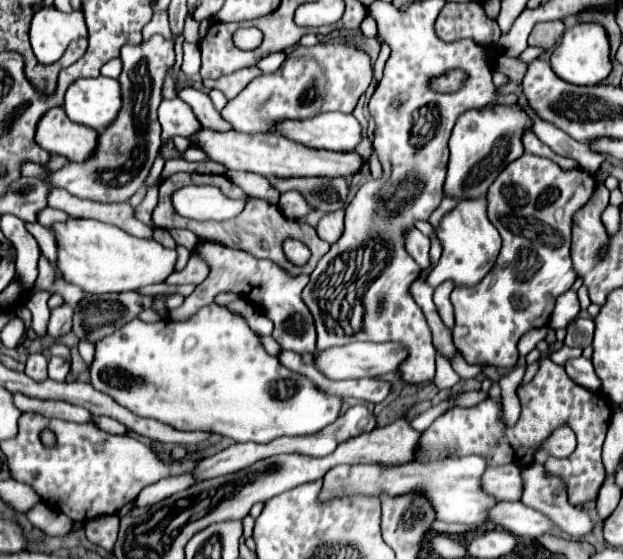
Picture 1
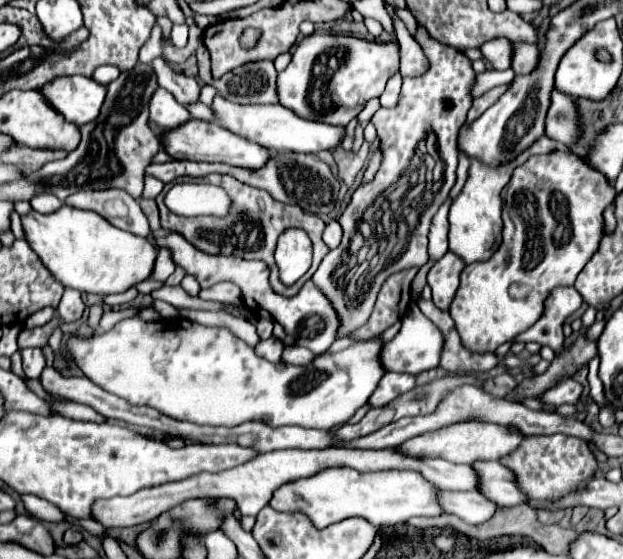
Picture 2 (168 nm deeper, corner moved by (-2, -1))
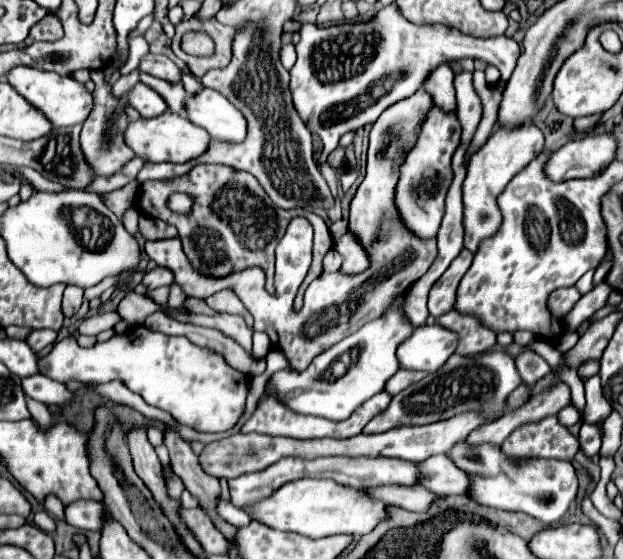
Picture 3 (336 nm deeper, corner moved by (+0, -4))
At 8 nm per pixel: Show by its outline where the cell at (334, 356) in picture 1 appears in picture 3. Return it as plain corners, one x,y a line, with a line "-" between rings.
439,324
415,326
409,340
397,348
397,358
405,370
437,372
447,358
455,352
457,334
441,328

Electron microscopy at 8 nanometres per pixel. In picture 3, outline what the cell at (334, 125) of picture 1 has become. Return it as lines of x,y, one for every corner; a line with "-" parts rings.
209,88
187,100
187,118
221,142
239,144
247,136
245,116
225,96

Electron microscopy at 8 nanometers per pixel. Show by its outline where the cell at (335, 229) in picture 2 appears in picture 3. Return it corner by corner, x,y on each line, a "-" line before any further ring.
331,248
323,258
323,268
325,272
335,272
339,266
341,266
341,256
335,252
335,248

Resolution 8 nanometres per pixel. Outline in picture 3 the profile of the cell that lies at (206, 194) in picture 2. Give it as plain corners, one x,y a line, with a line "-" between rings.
171,194
171,198
169,198
169,208
173,210
173,212
177,212
177,214
189,214
191,210
189,208
193,208
193,196
189,196
189,194

